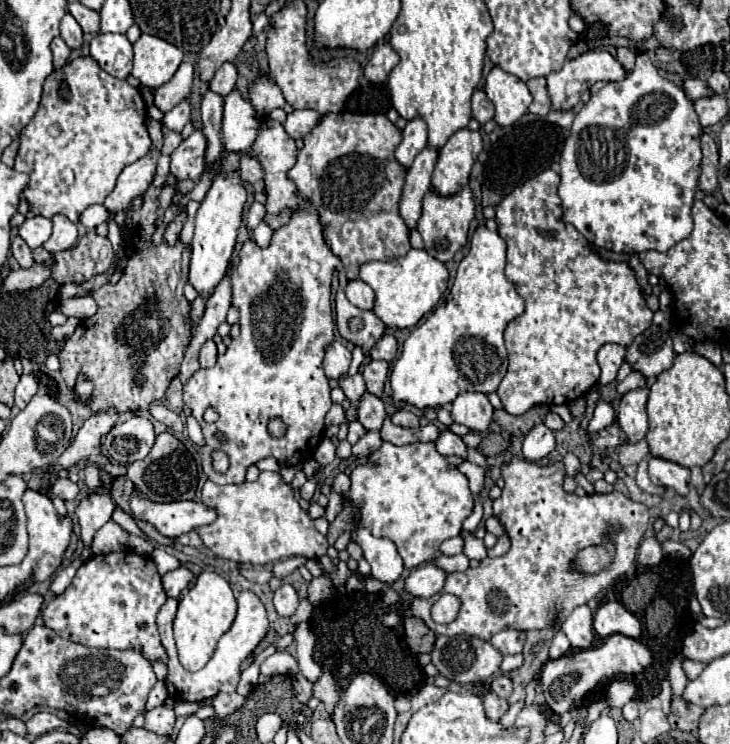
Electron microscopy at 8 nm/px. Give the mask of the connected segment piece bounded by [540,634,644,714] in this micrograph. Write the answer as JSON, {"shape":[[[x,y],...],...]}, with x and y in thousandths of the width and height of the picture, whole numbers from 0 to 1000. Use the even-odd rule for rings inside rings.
{"shape":[[[838,852],[830,858],[827,868],[822,871],[803,871],[803,874],[786,876],[784,882],[751,887],[740,903],[740,917],[745,925],[748,946],[762,960],[773,960],[784,954],[786,944],[797,941],[819,917],[836,914],[847,906],[860,906],[860,895],[877,895],[877,884],[882,884],[882,866],[852,852]]]}

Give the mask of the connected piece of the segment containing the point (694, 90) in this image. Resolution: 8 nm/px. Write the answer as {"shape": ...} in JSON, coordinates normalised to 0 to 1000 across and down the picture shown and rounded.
{"shape":[[[942,105],[942,108],[937,108],[934,118],[940,121],[940,126],[945,129],[948,137],[953,137],[956,132],[973,132],[973,129],[978,129],[978,124],[973,121],[973,116],[970,116],[967,110],[956,108],[956,105]]]}

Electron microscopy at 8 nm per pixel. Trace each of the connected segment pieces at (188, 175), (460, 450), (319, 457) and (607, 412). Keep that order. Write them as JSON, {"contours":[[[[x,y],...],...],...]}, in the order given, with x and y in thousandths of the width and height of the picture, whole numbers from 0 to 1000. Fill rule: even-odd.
{"contours":[[[[274,175],[263,177],[233,210],[233,231],[244,242],[274,242],[282,226],[282,183]]],[[[614,575],[603,581],[603,586],[600,586],[600,591],[595,591],[595,597],[605,613],[638,613],[638,597],[633,594],[630,586],[616,581]]],[[[444,586],[441,594],[436,597],[433,608],[430,608],[430,616],[433,616],[436,624],[447,626],[447,624],[452,624],[458,618],[458,608],[460,608],[460,599],[455,597],[455,591],[449,586]]],[[[825,538],[825,540],[819,540],[819,546],[816,546],[814,559],[811,559],[805,575],[808,575],[808,578],[822,578],[822,575],[830,575],[838,565],[841,565],[841,546],[838,546],[838,540],[827,540],[827,538]]]]}

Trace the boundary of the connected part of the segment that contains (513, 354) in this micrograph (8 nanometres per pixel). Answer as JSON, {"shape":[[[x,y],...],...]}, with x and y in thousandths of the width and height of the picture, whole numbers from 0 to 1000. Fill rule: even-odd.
{"shape":[[[745,228],[737,237],[721,242],[715,250],[704,253],[679,277],[682,315],[696,328],[693,371],[704,379],[707,392],[718,401],[721,409],[718,422],[704,427],[690,444],[699,489],[679,530],[685,532],[690,551],[699,556],[721,556],[734,543],[762,546],[797,535],[811,519],[819,516],[819,470],[827,462],[863,465],[868,452],[879,449],[893,435],[893,417],[885,411],[863,358],[855,352],[825,349],[805,333],[808,328],[795,312],[789,312],[786,304],[764,298],[764,290],[770,288],[767,266],[762,261],[764,245],[767,237],[762,231]]]}

